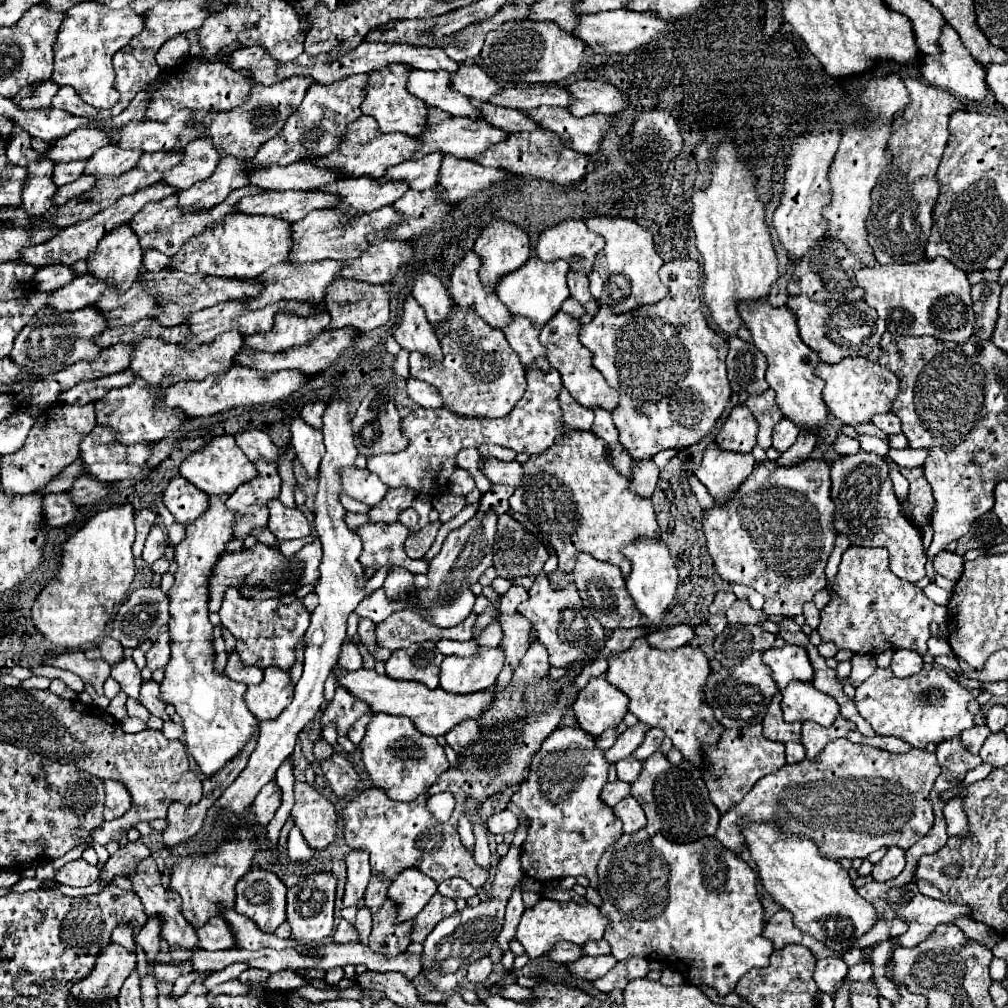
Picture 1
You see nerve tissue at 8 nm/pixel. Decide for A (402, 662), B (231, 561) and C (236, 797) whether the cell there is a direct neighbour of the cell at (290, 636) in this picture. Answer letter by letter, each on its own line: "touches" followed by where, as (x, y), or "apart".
A: apart
B: touches (223, 595)
C: touches (308, 625)

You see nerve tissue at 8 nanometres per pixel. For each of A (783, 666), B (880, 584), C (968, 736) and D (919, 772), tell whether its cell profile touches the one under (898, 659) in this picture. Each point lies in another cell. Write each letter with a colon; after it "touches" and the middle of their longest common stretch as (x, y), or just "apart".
A: apart
B: touches (909, 649)
C: apart
D: apart

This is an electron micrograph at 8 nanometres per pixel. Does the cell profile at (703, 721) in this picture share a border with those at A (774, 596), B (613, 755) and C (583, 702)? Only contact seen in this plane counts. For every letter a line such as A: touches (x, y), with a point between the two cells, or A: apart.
A: apart
B: touches (645, 723)
C: touches (619, 689)

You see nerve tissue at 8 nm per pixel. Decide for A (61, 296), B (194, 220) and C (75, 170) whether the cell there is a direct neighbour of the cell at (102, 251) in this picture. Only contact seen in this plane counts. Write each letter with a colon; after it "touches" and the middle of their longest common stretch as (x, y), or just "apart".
A: touches (99, 278)
B: touches (136, 236)
C: apart

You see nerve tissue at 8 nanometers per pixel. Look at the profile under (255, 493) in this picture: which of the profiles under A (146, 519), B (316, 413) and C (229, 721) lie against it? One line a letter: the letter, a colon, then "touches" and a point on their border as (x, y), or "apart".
A: apart
B: apart
C: touches (233, 513)

